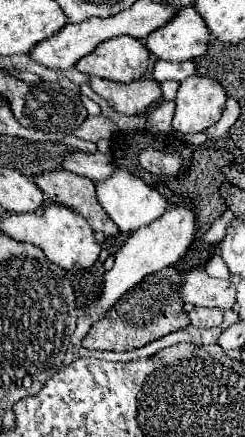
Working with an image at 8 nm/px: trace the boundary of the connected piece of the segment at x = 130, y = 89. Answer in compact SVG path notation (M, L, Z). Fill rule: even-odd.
M91 77L91 89L123 115L143 115L151 105L163 99L161 85L145 77L131 83L115 83L109 79Z

